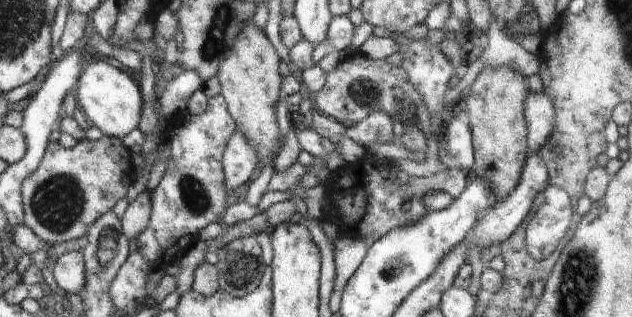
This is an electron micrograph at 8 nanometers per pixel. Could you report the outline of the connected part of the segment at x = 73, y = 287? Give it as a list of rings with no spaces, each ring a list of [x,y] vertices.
[[[68,252],[59,257],[53,269],[56,283],[66,293],[80,295],[85,282],[85,263],[82,252]]]

